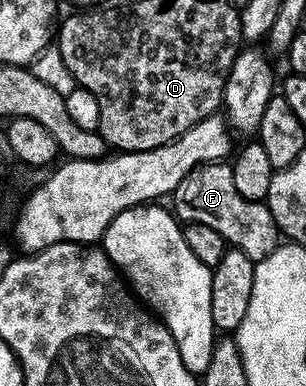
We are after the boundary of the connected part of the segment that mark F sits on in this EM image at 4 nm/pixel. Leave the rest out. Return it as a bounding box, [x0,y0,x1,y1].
[172,160,280,263]

